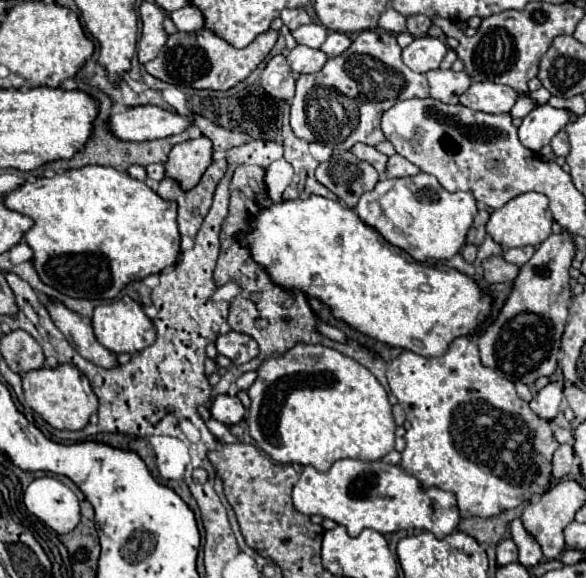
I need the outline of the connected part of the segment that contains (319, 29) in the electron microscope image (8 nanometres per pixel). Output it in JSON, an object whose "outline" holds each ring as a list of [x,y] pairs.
{"outline":[[[305,24],[305,26],[299,26],[297,30],[293,30],[291,34],[297,40],[297,44],[321,48],[321,44],[327,38],[327,28],[323,24]]]}

